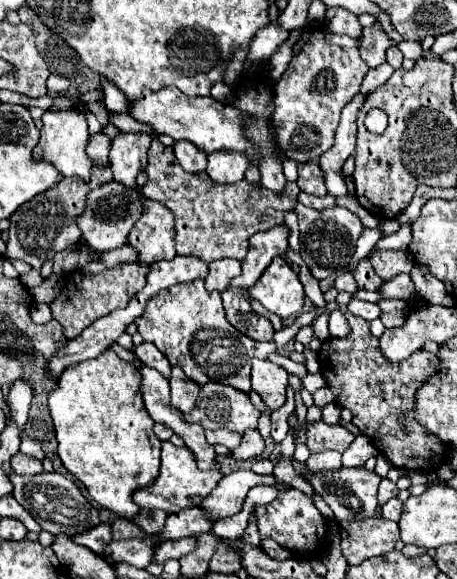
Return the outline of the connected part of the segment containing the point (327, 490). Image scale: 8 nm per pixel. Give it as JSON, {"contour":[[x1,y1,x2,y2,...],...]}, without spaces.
{"contour":[[342,468,340,472,324,472,320,476,310,474,308,482,326,500,326,504,332,508,332,512,334,512,338,522,364,520,364,518,374,516,376,510,378,510,376,492,378,492,380,478,374,472,368,472,366,468,352,468,352,470,350,468]]}

